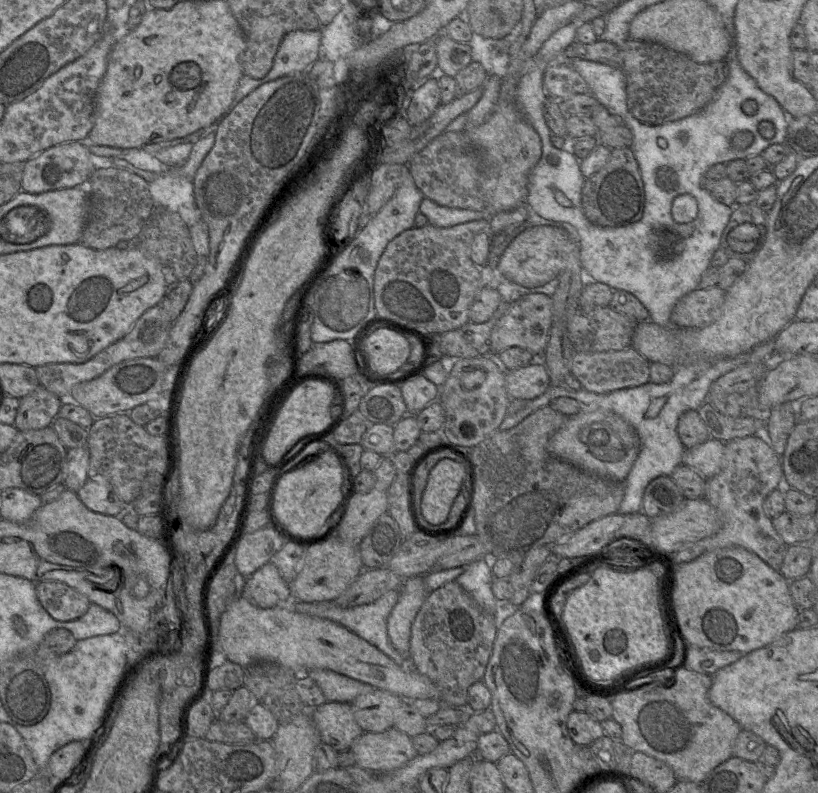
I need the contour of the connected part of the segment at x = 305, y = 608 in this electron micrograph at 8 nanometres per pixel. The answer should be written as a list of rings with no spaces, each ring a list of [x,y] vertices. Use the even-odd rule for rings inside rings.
[[[391,590],[372,603],[354,606],[351,608],[342,608],[336,605],[334,601],[307,603],[299,600],[292,600],[292,607],[300,613],[336,622],[378,648],[398,665],[412,666],[410,659],[408,657],[402,657],[401,654],[393,647],[387,635],[387,618],[397,603],[398,598],[399,590]]]

